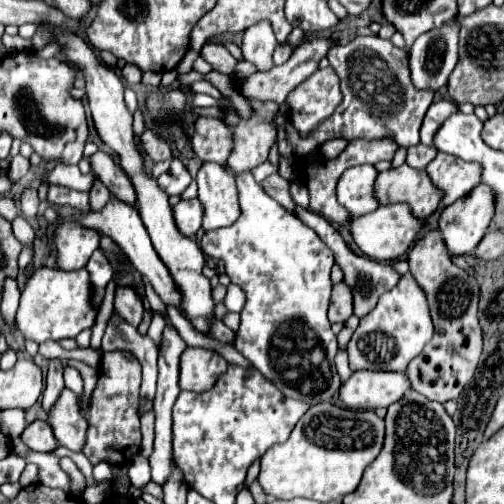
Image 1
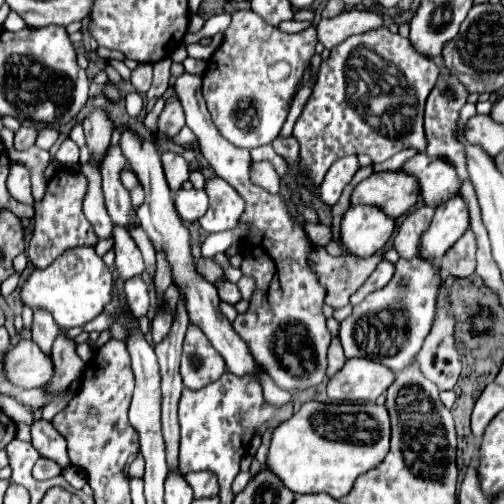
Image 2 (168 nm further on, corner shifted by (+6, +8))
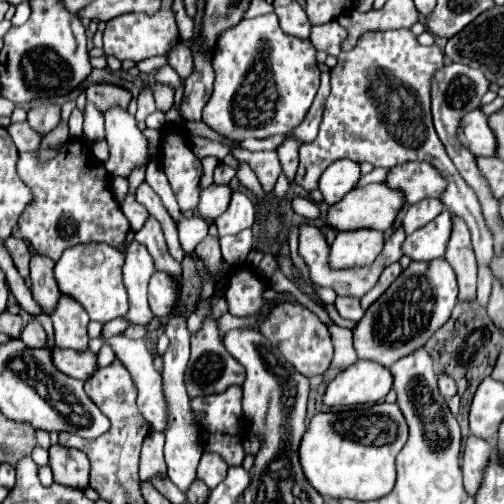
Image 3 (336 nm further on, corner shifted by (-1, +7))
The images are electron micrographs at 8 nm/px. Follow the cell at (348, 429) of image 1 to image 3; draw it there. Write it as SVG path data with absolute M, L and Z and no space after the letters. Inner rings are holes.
M376 403L344 409L342 413L318 413L308 431L304 433L300 445L300 463L306 479L314 485L314 489L326 499L354 499L354 501L374 501L388 495L396 481L396 455L404 447L408 439L406 419L396 403Z

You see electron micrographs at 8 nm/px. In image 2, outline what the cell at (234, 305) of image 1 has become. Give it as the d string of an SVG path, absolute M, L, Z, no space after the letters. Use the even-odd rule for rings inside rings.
M241 276L241 280L237 282L237 288L239 288L239 292L241 292L241 298L243 298L243 300L249 300L251 294L253 294L253 290L255 290L255 282L253 282L253 278L249 278L249 276Z

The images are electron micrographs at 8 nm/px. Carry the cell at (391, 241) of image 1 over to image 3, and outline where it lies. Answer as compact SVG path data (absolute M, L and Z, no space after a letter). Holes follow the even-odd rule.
M358 229L338 233L330 245L328 265L332 269L354 269L370 265L384 247L384 233L374 229Z

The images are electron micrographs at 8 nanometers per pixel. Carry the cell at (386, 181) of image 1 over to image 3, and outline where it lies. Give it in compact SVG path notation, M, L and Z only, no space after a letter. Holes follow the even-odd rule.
M372 183L366 187L354 187L342 201L326 211L326 225L334 231L356 231L356 229L378 229L386 231L392 227L400 207L404 205L402 193L390 189L386 183Z

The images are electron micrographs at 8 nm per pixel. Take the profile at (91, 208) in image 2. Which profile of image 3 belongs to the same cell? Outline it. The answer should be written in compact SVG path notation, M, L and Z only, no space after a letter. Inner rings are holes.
M86 101L86 111L84 111L84 135L90 141L104 139L104 115L90 101Z

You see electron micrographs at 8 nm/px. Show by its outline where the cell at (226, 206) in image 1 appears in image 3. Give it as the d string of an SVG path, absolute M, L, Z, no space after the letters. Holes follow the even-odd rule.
M234 191L230 207L216 219L218 235L220 237L224 237L224 235L236 235L236 233L252 227L254 219L256 219L256 215L254 215L252 201L244 193Z

